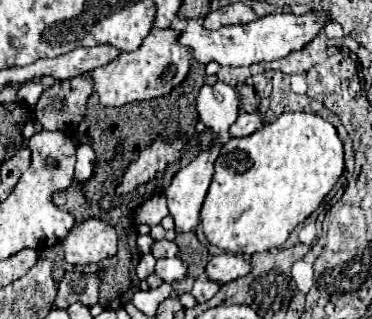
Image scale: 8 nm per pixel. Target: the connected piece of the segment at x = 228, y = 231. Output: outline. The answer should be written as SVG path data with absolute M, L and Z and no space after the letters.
M282 113L274 123L248 137L232 137L214 163L214 177L200 211L200 223L208 243L238 255L254 255L280 247L292 229L310 217L344 171L342 141L332 123L312 113Z

